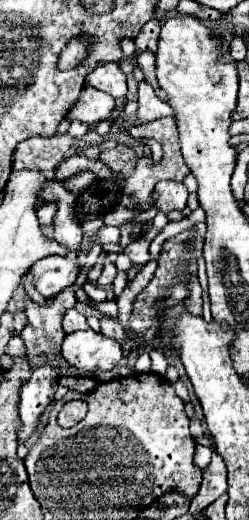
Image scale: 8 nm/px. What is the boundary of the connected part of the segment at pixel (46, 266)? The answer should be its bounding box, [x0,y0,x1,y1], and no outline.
[29,255,79,299]

